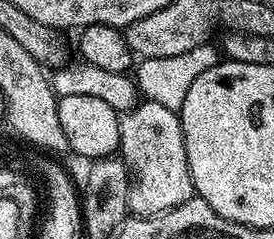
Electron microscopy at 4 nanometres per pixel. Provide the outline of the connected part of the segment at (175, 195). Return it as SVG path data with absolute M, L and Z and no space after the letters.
M148 100L140 101L132 110L126 111L119 120L118 153L131 177L127 209L132 215L163 214L185 204L185 200L195 194L185 152L183 125L176 111Z

